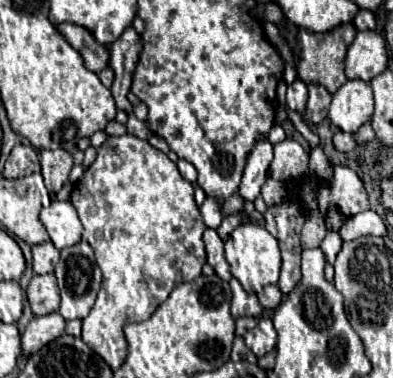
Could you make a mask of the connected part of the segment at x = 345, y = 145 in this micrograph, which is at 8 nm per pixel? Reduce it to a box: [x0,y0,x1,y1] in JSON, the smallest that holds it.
[333,132,357,152]

